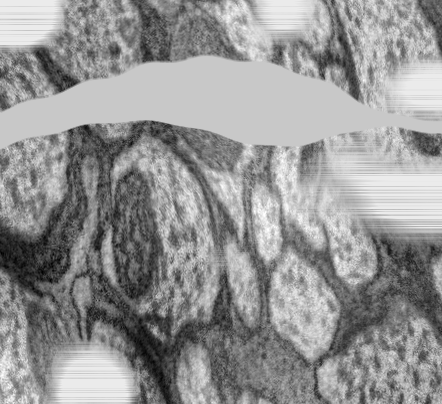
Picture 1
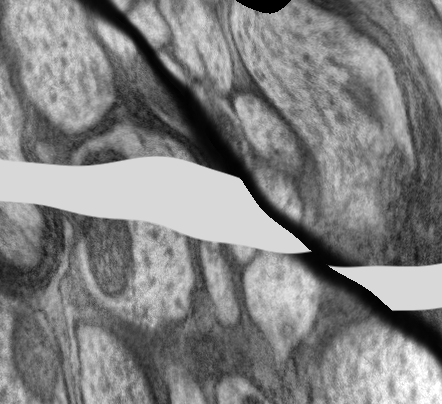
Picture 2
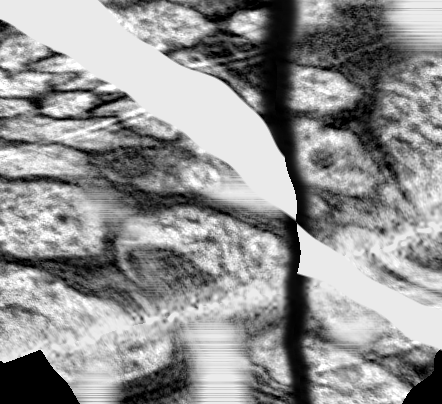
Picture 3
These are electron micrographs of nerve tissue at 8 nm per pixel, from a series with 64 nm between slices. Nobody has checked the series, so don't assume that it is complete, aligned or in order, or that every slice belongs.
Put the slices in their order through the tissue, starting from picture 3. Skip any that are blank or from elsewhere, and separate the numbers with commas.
3, 2, 1

